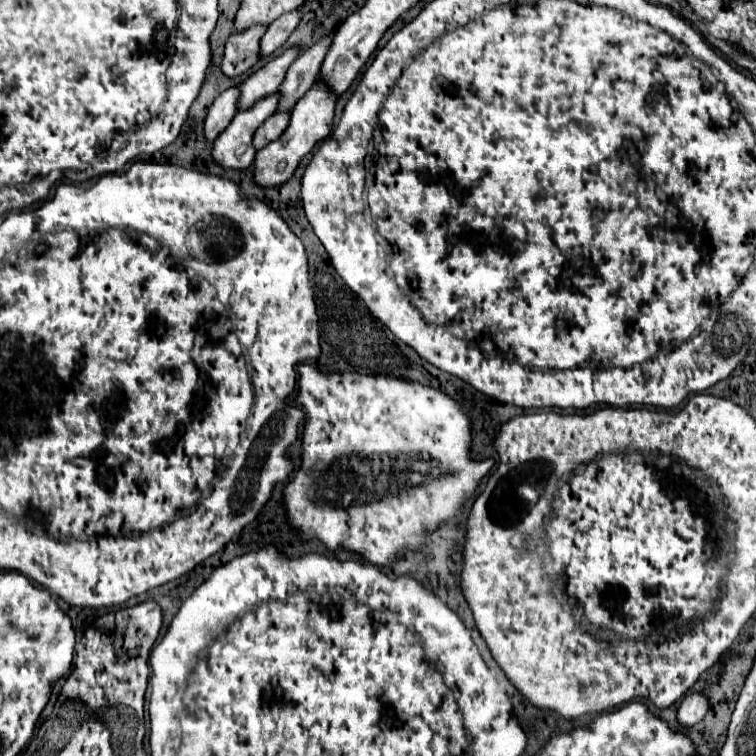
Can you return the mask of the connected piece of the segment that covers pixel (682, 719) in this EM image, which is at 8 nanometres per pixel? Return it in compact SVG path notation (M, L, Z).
M691 692L689 696L685 696L685 700L679 706L677 712L677 720L683 726L693 726L699 720L703 720L703 716L709 710L709 700L703 692Z

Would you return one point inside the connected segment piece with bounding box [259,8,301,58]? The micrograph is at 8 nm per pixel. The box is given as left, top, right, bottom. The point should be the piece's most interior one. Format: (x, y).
(278, 32)

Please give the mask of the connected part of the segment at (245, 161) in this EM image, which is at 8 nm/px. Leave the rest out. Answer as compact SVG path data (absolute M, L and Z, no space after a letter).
M271 94L269 98L259 100L251 110L235 114L231 124L213 142L213 162L231 170L247 170L255 158L255 148L251 144L253 134L259 124L275 112L277 100L277 94Z

